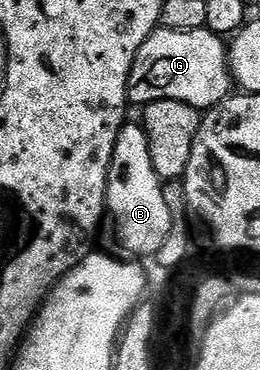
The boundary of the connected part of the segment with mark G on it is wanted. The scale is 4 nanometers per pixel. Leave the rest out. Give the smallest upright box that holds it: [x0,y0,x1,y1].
[129,27,231,111]

